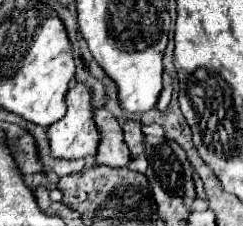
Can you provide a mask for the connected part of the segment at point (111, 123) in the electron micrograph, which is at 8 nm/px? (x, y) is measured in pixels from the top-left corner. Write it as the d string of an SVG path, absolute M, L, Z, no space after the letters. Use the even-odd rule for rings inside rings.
M94 109L94 123L100 131L98 153L94 157L96 165L126 167L130 163L128 147L122 139L122 127L106 109Z

